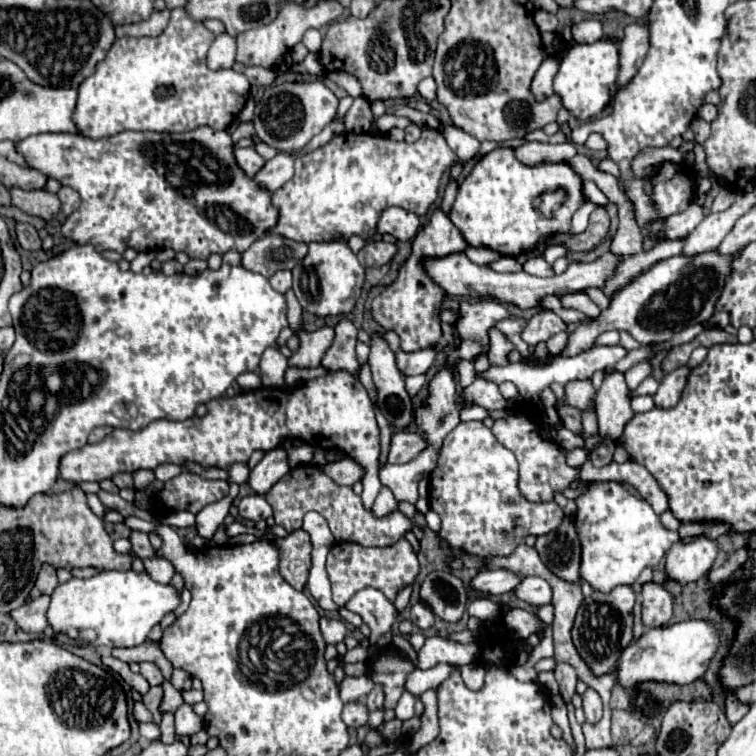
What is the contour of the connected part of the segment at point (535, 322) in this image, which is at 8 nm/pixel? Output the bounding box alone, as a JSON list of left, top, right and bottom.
[520,310,566,346]

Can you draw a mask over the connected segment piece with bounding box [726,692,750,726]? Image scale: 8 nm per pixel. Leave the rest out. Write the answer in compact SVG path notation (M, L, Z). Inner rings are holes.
M730 692L730 694L728 694L728 700L726 700L726 718L728 718L730 726L738 724L738 722L744 718L744 714L748 712L748 708L750 708L748 704L738 702L736 696Z

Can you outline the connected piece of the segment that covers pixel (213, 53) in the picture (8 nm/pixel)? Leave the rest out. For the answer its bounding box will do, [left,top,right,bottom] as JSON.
[208,34,236,70]

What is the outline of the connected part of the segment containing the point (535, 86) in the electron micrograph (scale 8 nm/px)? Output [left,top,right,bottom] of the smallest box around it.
[532,56,560,100]

